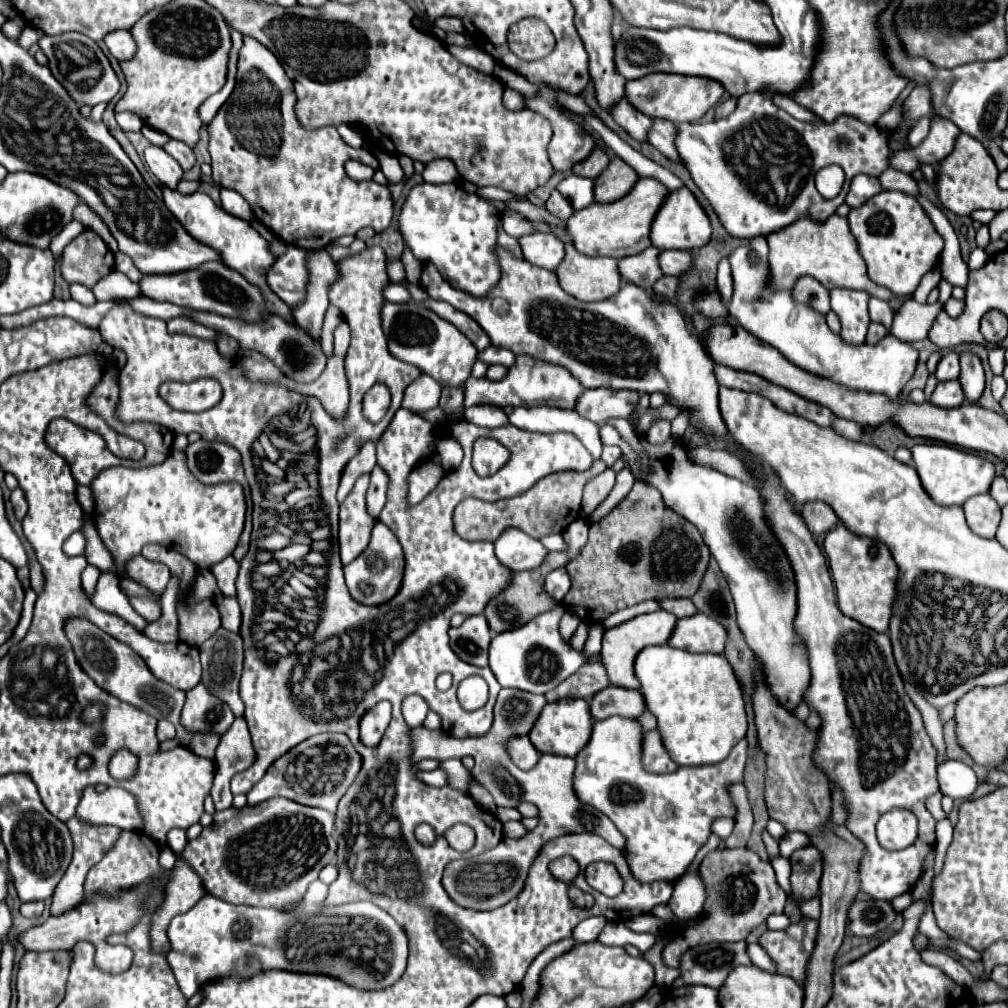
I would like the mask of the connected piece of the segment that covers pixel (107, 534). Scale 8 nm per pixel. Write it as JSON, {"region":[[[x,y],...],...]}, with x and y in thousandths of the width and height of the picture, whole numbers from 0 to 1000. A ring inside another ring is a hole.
{"region":[[[172,446],[164,458],[146,464],[112,462],[100,468],[90,480],[94,496],[94,522],[112,552],[116,567],[124,571],[128,556],[140,550],[144,540],[172,544],[207,565],[227,552],[241,528],[243,492],[237,480],[203,482],[186,464],[184,450]]]}

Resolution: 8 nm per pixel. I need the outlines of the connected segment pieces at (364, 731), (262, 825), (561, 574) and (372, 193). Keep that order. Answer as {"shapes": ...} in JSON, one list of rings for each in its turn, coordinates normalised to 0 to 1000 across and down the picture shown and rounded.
{"shapes":[[[[382,696],[382,698],[386,698],[386,702],[382,702],[380,698],[374,698],[358,712],[357,734],[362,740],[374,740],[381,728],[381,720],[386,718],[388,696]]],[[[269,792],[255,800],[243,800],[239,804],[225,802],[211,808],[211,817],[201,821],[197,831],[186,835],[180,851],[191,861],[197,871],[201,871],[201,879],[207,887],[229,897],[281,903],[289,897],[295,897],[305,885],[305,879],[314,873],[318,861],[332,851],[334,835],[330,833],[330,812],[332,810],[328,806],[299,800],[285,792]]],[[[553,563],[545,567],[541,573],[541,587],[553,597],[557,597],[559,591],[564,587],[564,581],[566,581],[566,575],[561,563]]],[[[241,36],[233,89],[205,125],[211,181],[217,183],[219,187],[229,187],[237,190],[247,200],[257,220],[261,220],[273,234],[281,236],[281,240],[303,248],[320,248],[332,236],[342,232],[352,232],[362,224],[368,224],[372,230],[380,230],[386,224],[391,212],[391,199],[386,187],[370,179],[358,179],[358,181],[348,179],[340,167],[344,159],[364,161],[366,165],[374,167],[376,165],[374,157],[362,147],[348,147],[346,143],[342,143],[334,133],[334,127],[330,125],[316,127],[311,131],[301,129],[301,125],[293,115],[291,105],[293,105],[291,81],[285,77],[277,60],[257,40]]]]}

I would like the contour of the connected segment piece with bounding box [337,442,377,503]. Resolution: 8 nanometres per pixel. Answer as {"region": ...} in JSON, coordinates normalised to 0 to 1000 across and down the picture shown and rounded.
{"region":[[[364,438],[364,440],[358,442],[358,446],[352,450],[352,454],[340,466],[340,472],[338,472],[334,487],[334,496],[336,499],[339,499],[344,490],[348,488],[352,476],[358,470],[362,470],[362,468],[368,468],[372,464],[372,460],[374,460],[374,456],[372,456],[372,440]]]}

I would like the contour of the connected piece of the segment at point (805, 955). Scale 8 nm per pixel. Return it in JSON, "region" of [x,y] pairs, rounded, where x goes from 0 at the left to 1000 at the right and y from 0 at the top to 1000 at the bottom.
{"region":[[[797,909],[795,915],[781,919],[779,923],[759,923],[753,929],[753,938],[763,946],[773,966],[779,966],[791,974],[799,974],[799,960],[803,958],[807,940],[811,937],[813,913]]]}

